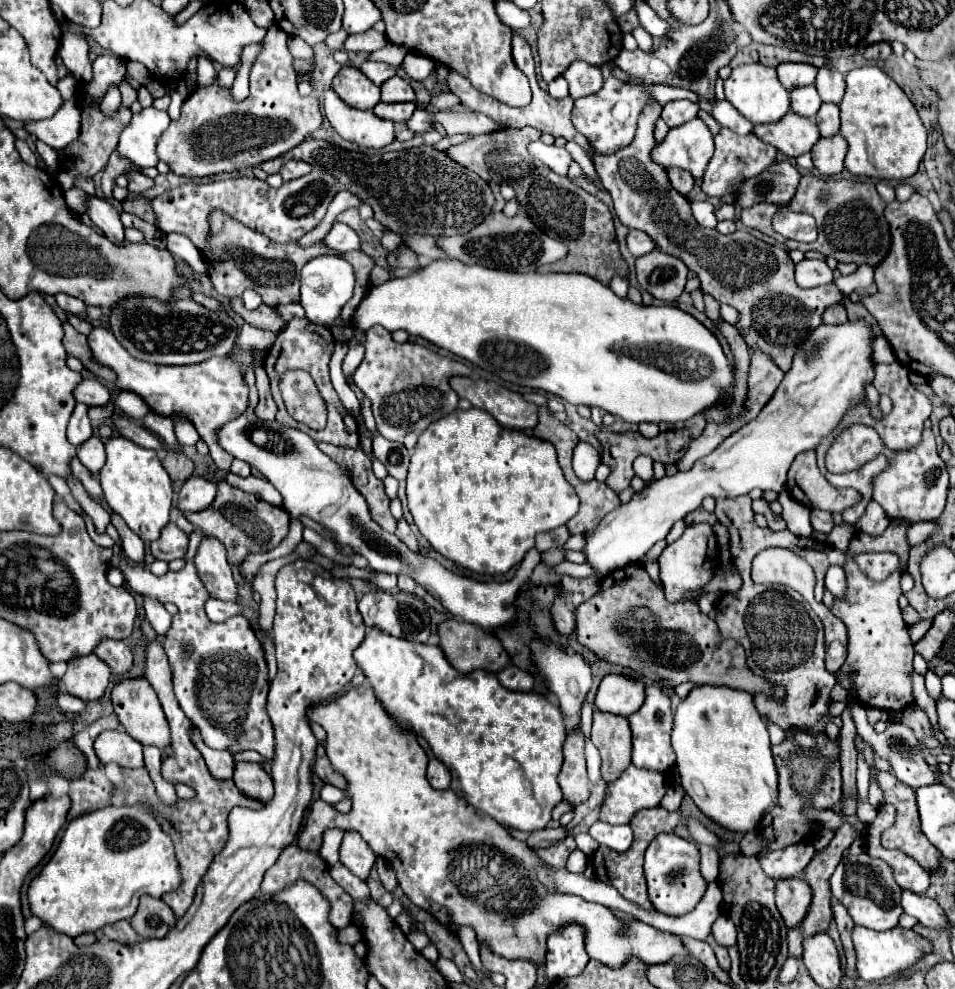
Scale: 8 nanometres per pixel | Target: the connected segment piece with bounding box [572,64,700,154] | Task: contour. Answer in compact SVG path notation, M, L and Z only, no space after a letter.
M610 64L600 66L600 68L604 72L604 88L592 96L576 100L574 110L572 110L572 124L576 126L578 132L582 132L588 138L588 142L592 144L596 154L612 154L612 152L618 152L620 148L628 146L628 142L632 142L632 136L636 132L636 122L644 108L644 102L658 100L660 104L666 104L676 98L686 98L694 104L700 102L698 94L694 94L690 90L672 88L672 86L638 86L638 84L618 80L614 76L614 72L610 70Z

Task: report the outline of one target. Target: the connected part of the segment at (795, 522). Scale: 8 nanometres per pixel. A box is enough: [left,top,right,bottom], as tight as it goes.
[778,492,814,538]

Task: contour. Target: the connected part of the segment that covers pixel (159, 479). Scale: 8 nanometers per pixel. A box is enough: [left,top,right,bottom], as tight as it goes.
[100,436,174,542]

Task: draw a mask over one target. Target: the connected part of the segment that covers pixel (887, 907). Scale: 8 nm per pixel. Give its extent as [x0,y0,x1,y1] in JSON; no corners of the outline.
[830,852,902,930]

